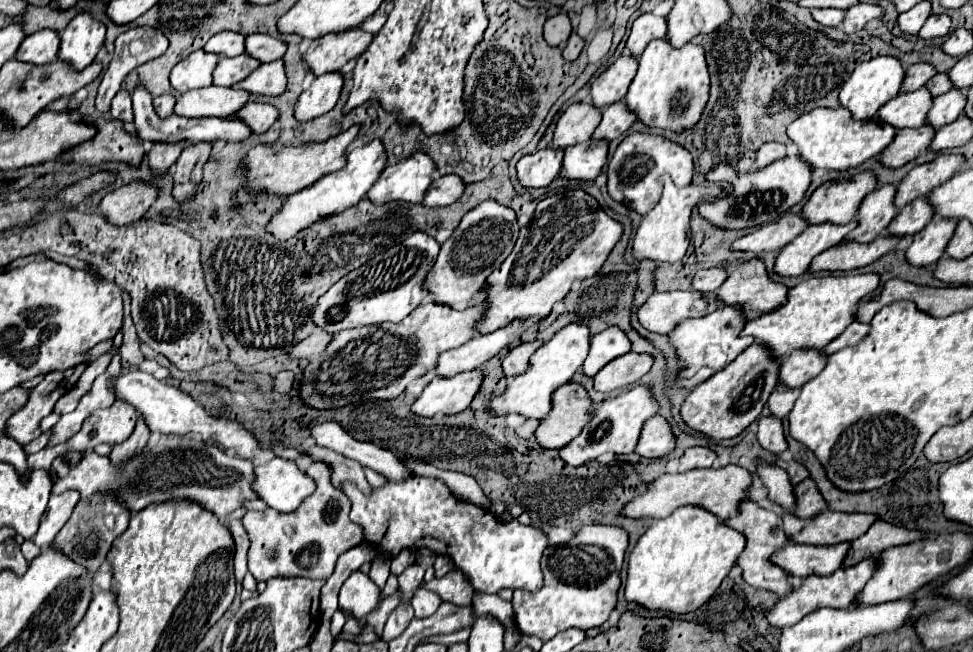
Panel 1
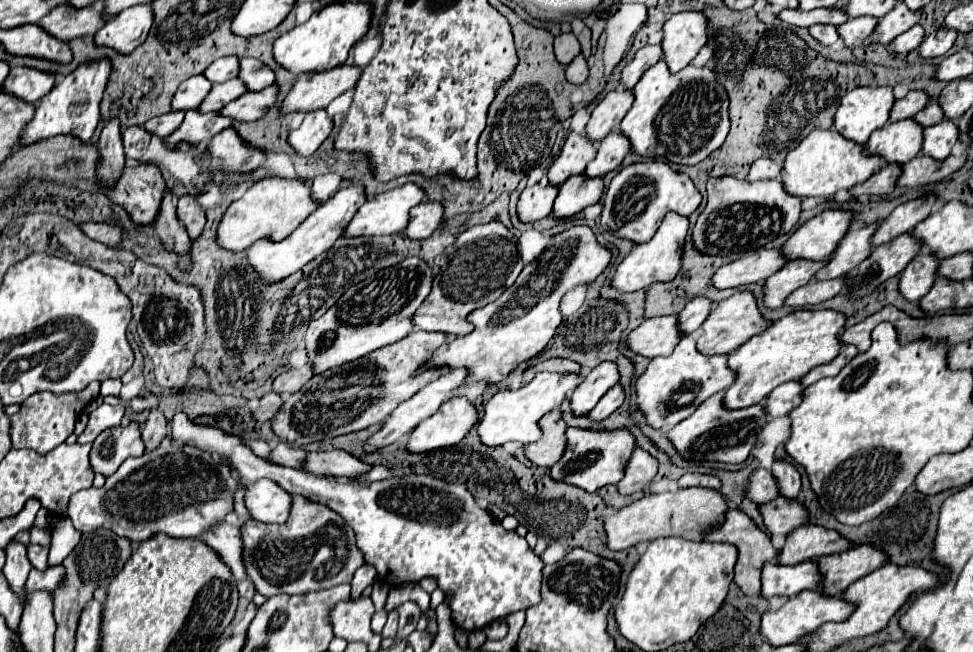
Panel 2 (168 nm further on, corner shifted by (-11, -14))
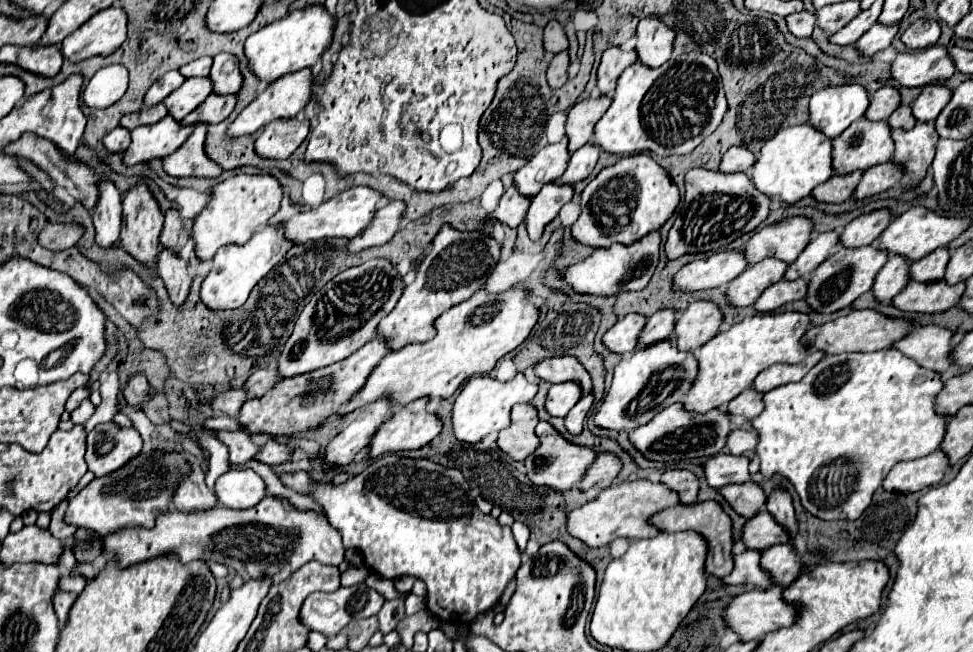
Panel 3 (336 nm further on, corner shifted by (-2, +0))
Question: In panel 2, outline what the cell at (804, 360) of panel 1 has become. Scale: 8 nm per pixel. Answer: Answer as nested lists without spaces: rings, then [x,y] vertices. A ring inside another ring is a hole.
[[[798,380],[784,382],[776,390],[772,390],[772,394],[768,394],[768,398],[764,402],[766,414],[770,414],[774,418],[790,414],[790,410],[796,408],[800,404],[800,400],[802,400],[800,392],[802,392],[802,386],[800,386]]]

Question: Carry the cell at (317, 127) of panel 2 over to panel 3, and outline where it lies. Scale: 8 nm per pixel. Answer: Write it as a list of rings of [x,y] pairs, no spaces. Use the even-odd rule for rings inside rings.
[[[309,118],[297,120],[273,120],[265,126],[265,130],[257,136],[255,150],[259,156],[265,158],[289,158],[297,146],[307,138],[309,134]]]

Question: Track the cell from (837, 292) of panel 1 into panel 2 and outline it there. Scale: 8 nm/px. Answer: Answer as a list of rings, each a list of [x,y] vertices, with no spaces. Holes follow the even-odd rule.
[[[796,310],[788,316],[784,316],[782,320],[770,324],[768,330],[764,330],[764,334],[750,338],[738,350],[730,352],[728,368],[736,372],[736,378],[724,394],[724,408],[738,410],[738,408],[748,408],[748,406],[760,404],[776,386],[780,386],[788,380],[798,380],[820,364],[828,364],[844,348],[844,344],[838,338],[838,332],[844,330],[844,320],[846,320],[844,314],[834,312],[834,310]]]

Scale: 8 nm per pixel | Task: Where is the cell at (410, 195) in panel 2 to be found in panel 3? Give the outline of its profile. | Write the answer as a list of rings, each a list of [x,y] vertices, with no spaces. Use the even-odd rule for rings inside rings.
[[[369,186],[347,188],[345,192],[323,202],[321,206],[311,208],[307,212],[303,210],[297,216],[293,216],[291,220],[287,220],[285,232],[287,232],[287,238],[293,240],[295,244],[301,244],[303,240],[321,240],[321,238],[333,238],[333,236],[353,238],[363,228],[367,228],[367,224],[371,224],[371,220],[375,218],[381,204],[385,204],[385,196],[379,190],[373,190]]]

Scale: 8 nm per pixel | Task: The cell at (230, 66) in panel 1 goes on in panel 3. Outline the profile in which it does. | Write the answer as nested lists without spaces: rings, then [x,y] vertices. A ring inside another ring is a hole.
[[[187,78],[183,86],[179,86],[175,92],[163,100],[163,104],[169,108],[169,114],[175,116],[175,120],[183,120],[189,112],[193,112],[213,90],[211,78]]]

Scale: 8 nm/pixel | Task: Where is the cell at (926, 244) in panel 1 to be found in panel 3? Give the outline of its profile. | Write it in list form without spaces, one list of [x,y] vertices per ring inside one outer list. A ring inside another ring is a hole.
[[[899,254],[891,256],[875,278],[875,284],[873,284],[875,298],[881,302],[891,302],[911,280],[909,268],[911,268],[911,262],[907,258]]]

